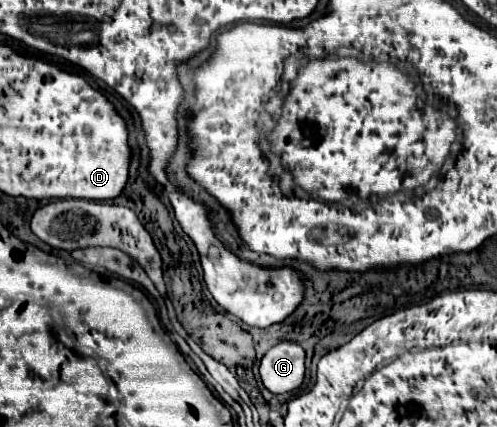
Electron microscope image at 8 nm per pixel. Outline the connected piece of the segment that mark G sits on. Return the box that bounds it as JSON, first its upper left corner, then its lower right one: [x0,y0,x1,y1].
[260,343,304,393]

